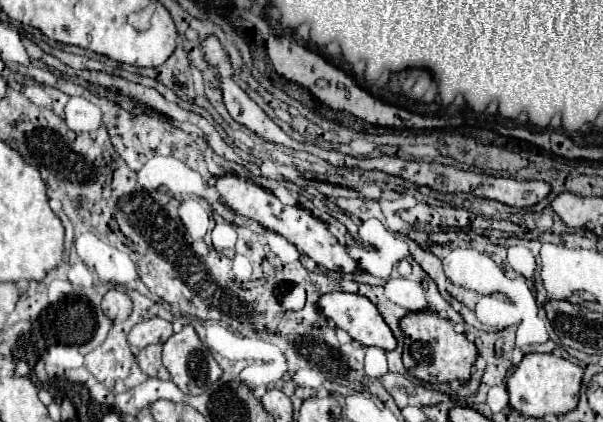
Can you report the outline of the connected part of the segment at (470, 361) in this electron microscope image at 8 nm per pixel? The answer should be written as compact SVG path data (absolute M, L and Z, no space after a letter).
M422 311L422 313L410 313L400 321L400 327L406 335L404 341L404 367L406 371L420 379L430 381L434 377L438 383L468 383L472 375L472 367L478 357L478 349L474 343L466 339L464 333L456 333L452 323L448 319L442 319L434 311Z

